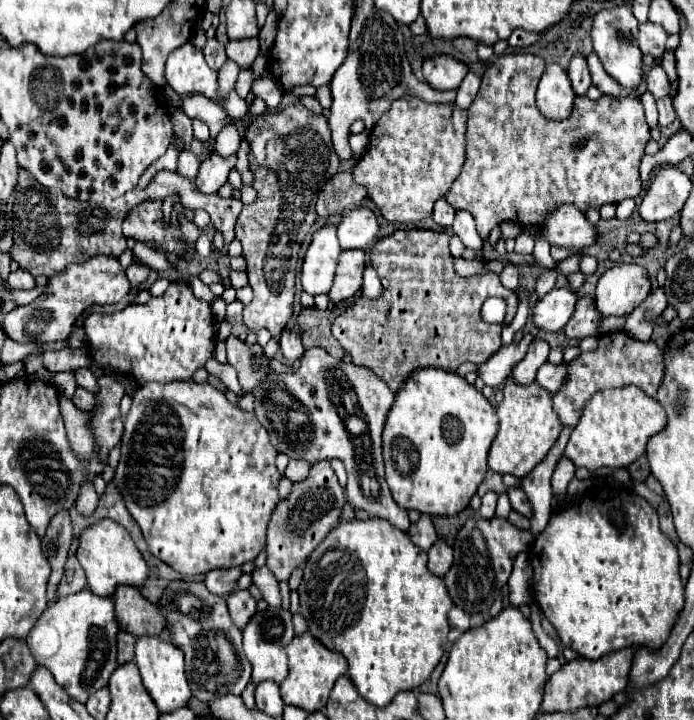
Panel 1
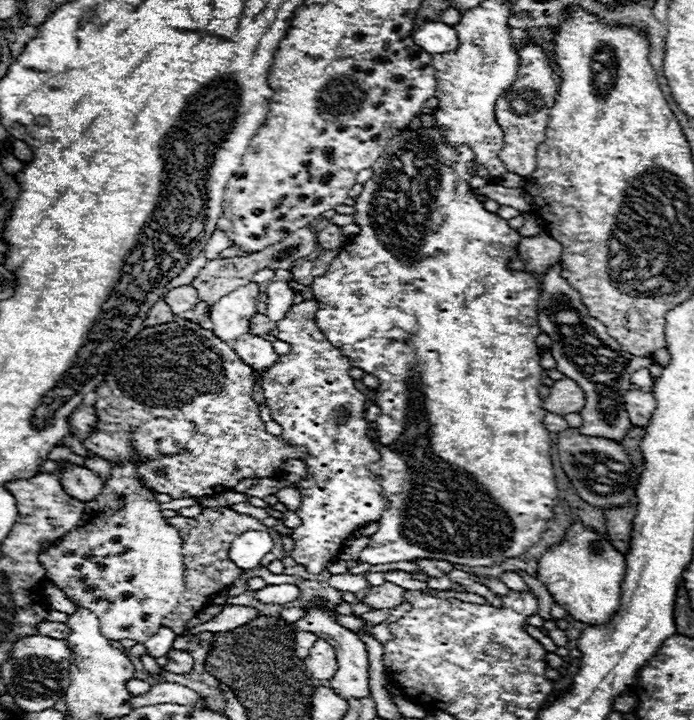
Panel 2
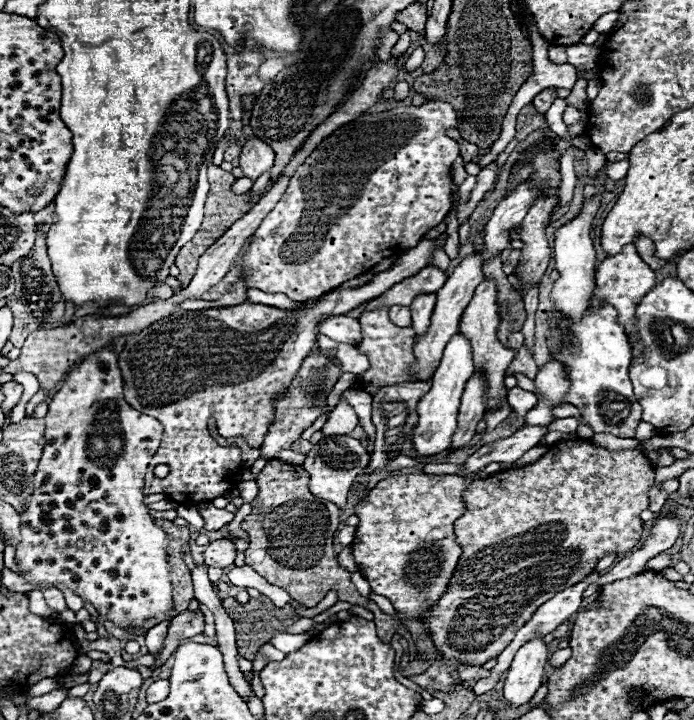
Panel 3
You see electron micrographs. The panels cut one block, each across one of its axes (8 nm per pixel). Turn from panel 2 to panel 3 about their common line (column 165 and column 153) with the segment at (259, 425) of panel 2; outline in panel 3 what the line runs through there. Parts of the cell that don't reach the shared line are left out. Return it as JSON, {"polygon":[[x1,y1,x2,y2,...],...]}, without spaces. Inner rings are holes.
{"polygon":[[422,240,422,244,406,250,402,256,398,256,392,268,378,272,368,284,352,290,332,290,324,294,318,304,314,306,306,304,300,310,278,310,252,302,226,306,226,308,196,310,196,312,180,310,150,324,140,334,128,336,118,360,124,378,126,402,138,412,154,416,164,426,162,444,154,454,144,478,144,494,146,496,166,494,170,500,190,506,192,502,196,504,202,500,214,500,218,496,224,496,228,490,232,490,238,474,238,466,242,462,240,448,216,444,216,440,210,438,208,420,210,418,216,420,216,428,220,434,242,436,250,448,260,448,268,432,268,426,272,424,276,414,276,398,286,392,286,388,298,374,302,360,306,358,306,354,312,352,312,346,318,336,316,324,320,324,326,316,346,314,356,306,372,298,378,298,382,292,386,292,390,286,398,284,400,280,418,274,422,268,426,268,432,262,436,248,438,248,438,240],[158,464,170,466,170,474,166,478,154,476,152,470]]}

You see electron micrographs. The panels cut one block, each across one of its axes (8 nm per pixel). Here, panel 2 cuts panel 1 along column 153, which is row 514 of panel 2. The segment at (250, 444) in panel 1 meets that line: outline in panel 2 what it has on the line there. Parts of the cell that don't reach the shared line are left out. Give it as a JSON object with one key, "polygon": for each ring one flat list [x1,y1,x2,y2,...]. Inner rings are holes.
{"polygon":[[420,126,420,128,402,128,388,142,382,156,372,164,374,176,364,182,362,194,354,204,354,222,360,226,360,232,342,246,340,254,332,260,326,274,314,278,312,292,320,296,320,308,316,312,316,320,320,328,324,328,324,336,350,358,350,364,378,376,380,388,376,404,380,406,380,416,376,418,378,434,380,434,380,462,372,466,372,472,382,476,384,496,390,500,390,510,378,520,378,532,370,538,370,544,360,552,360,560,364,564,388,564,400,560,414,558,436,558,448,560,452,564,466,566,492,566,498,560,514,558,526,552,540,540,540,534,546,530,546,522,554,518,554,502,556,502,556,480,554,466,550,460,550,432,546,430,542,418,546,410,542,410,542,400,538,394,538,386,542,384,540,366,540,348,536,346,536,336,540,334,536,322,536,300,540,294,538,280,532,274,516,272,508,268,512,256,518,254,520,234,510,228,504,218,494,212,484,210,484,204,470,188,470,178,476,176,476,164,472,148,460,144,452,148,440,126]]}

